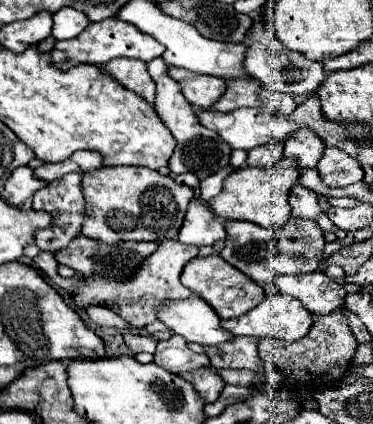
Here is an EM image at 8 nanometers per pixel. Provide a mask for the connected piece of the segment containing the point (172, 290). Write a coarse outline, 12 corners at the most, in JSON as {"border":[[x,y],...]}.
{"border":[[162,241],[130,281],[76,283],[74,301],[106,305],[132,325],[193,295],[181,283],[200,247]]}

